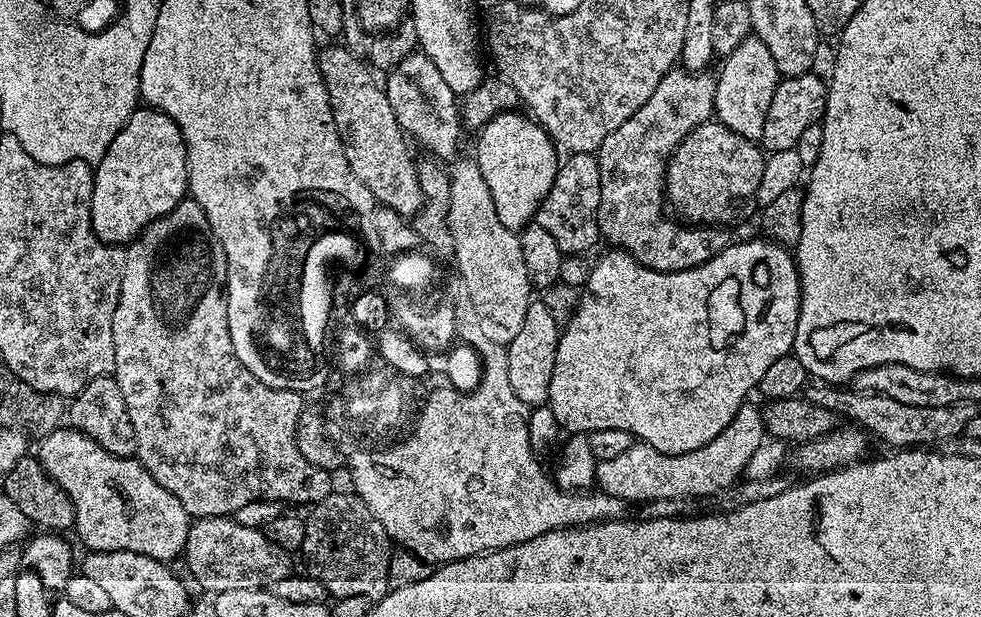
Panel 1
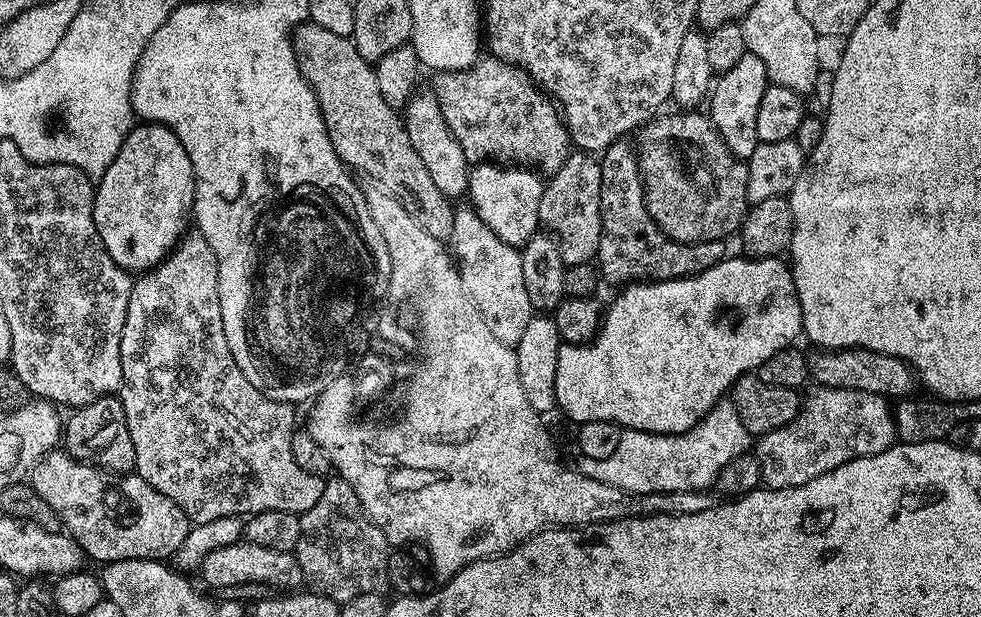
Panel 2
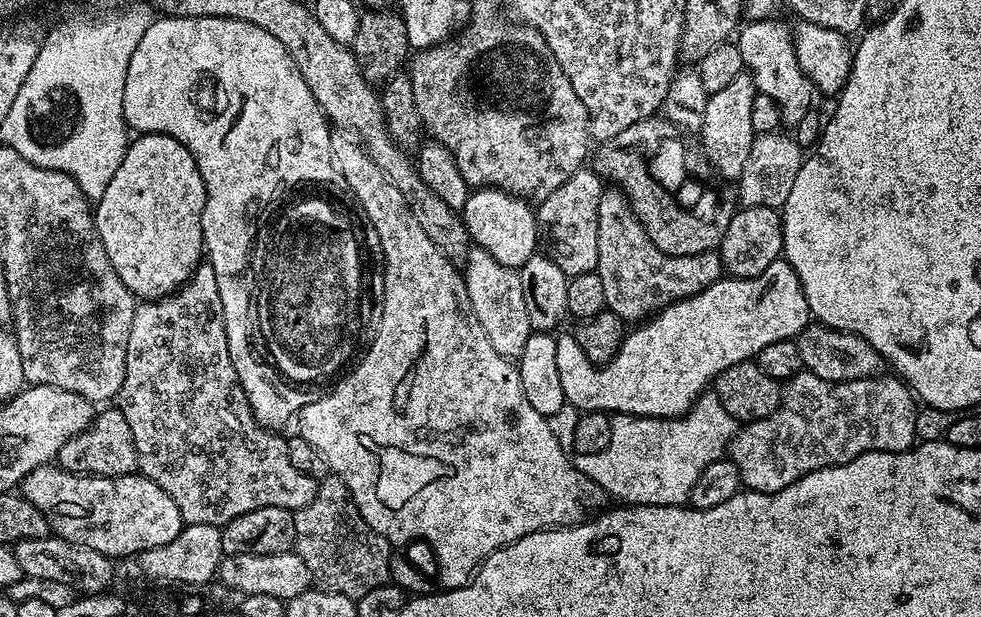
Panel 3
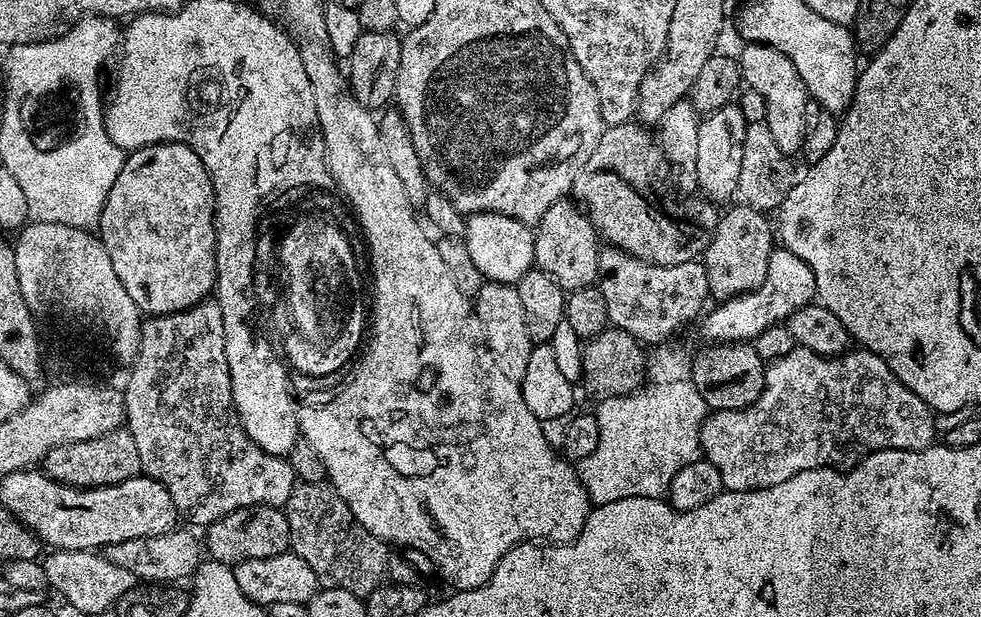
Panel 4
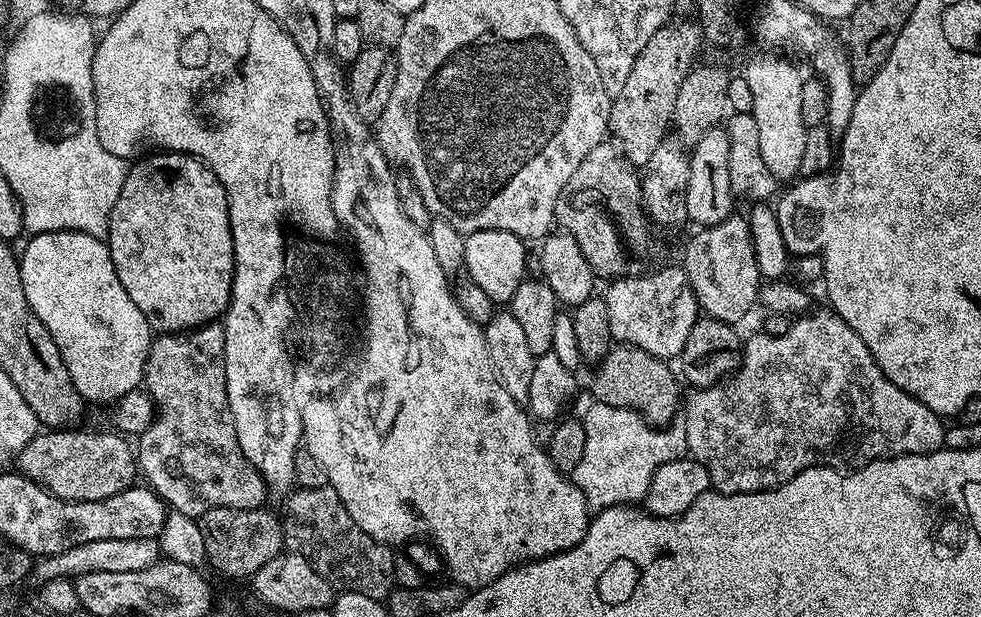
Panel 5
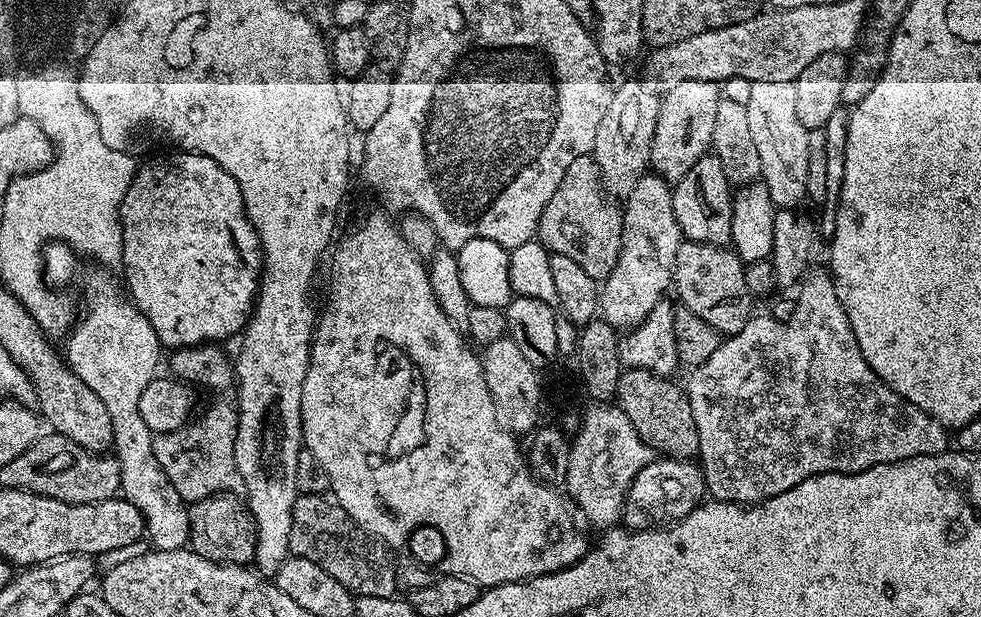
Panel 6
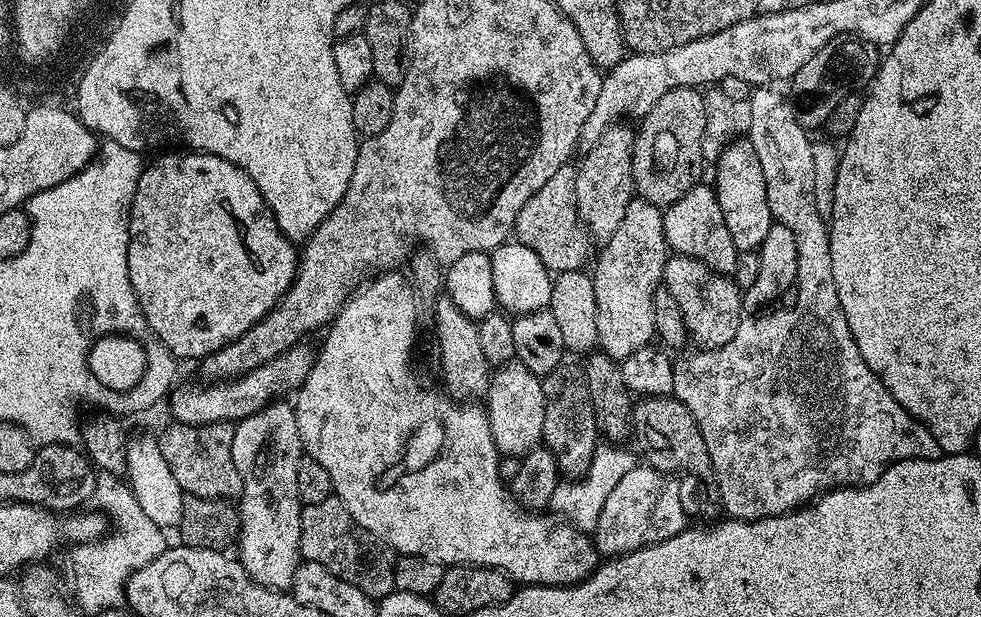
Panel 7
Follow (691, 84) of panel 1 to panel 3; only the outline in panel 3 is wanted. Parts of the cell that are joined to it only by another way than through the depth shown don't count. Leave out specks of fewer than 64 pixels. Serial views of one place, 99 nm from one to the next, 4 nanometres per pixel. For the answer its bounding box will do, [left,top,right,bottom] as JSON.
[595,186,724,322]

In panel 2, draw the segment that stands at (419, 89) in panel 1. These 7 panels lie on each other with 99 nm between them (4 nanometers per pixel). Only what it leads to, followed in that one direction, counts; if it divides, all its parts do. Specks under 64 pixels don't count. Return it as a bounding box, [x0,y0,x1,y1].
[402,94,470,198]

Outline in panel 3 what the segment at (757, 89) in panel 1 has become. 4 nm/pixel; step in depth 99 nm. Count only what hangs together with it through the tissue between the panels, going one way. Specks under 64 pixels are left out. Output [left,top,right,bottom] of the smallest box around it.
[698,70,756,181]

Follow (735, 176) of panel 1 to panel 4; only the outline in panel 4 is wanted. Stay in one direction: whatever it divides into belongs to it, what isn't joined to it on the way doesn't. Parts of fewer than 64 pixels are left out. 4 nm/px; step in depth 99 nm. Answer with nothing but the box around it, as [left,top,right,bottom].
[571,122,720,266]

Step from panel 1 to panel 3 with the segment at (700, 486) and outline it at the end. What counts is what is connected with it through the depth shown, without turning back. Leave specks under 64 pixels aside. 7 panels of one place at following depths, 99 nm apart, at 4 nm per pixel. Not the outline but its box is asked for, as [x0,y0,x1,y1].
[574,391,738,506]

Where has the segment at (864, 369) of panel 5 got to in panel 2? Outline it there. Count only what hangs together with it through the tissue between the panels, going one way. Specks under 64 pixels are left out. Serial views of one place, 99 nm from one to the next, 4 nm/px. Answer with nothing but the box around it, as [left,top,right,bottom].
[754,388,897,488]

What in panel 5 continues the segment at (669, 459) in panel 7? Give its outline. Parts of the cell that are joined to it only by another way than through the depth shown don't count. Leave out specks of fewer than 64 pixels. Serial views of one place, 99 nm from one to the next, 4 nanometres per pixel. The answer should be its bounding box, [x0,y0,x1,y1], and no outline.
[591,344,681,426]

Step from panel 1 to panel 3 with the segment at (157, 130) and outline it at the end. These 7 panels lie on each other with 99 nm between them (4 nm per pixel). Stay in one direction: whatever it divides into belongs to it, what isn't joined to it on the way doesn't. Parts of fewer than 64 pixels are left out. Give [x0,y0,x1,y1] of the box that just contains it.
[94,132,207,301]

